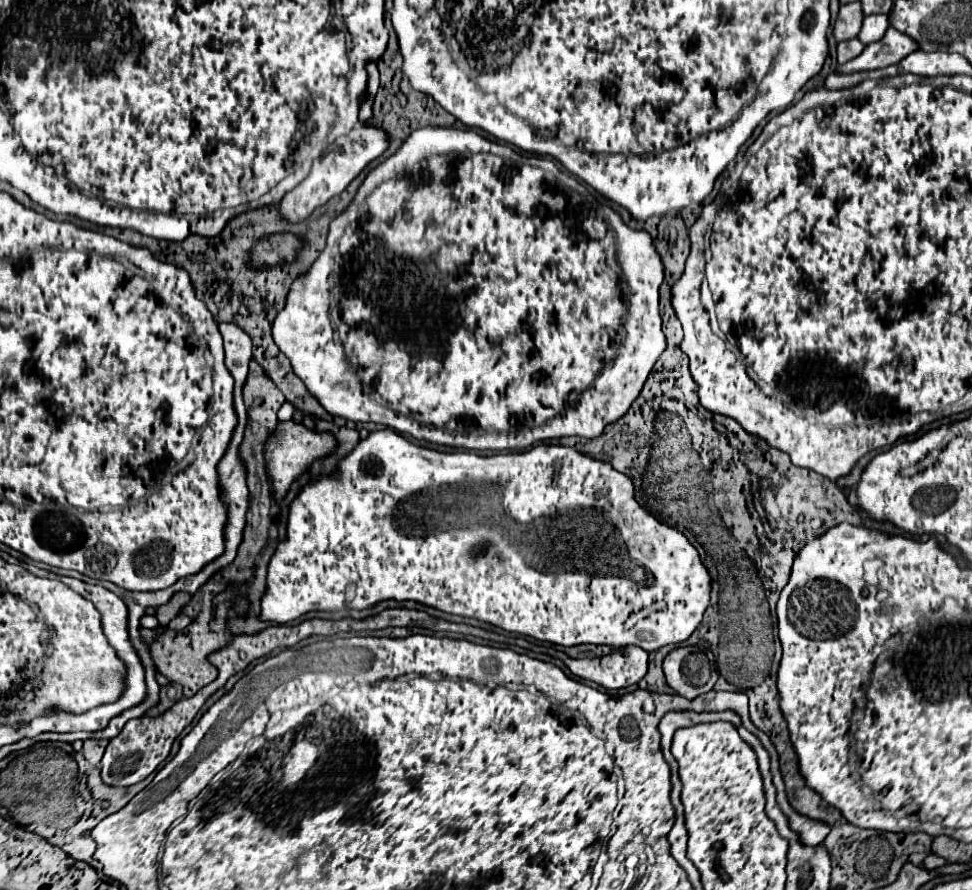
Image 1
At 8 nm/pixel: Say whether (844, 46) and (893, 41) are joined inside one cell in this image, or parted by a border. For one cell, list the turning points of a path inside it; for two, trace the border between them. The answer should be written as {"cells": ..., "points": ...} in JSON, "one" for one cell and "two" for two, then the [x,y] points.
{"cells":"two","points":[[839,65],[843,65],[843,63],[847,63],[847,61],[851,61],[851,59],[855,59],[855,57],[861,55],[863,49],[866,46]]}

